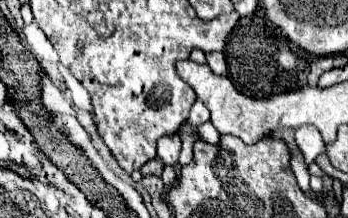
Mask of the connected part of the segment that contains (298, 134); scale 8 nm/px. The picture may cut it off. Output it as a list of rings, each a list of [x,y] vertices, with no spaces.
[[[303,125],[303,127],[295,129],[295,141],[307,163],[313,163],[313,159],[325,151],[321,133],[317,133],[317,129],[313,125]]]

